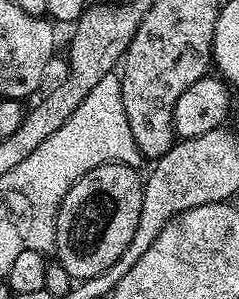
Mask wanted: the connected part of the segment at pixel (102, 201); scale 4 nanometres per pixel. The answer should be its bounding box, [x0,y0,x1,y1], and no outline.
[53,163,143,281]

